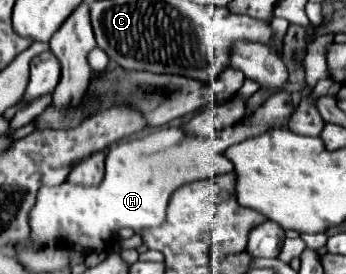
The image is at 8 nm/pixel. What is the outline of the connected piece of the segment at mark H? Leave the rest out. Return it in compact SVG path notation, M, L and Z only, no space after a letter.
M277 91L259 107L253 117L233 127L217 131L209 139L185 135L179 127L167 127L153 131L145 137L123 141L109 147L105 159L105 179L97 187L81 187L63 183L59 187L41 187L37 203L31 211L31 241L39 247L47 247L57 237L65 239L75 251L103 251L117 229L129 227L133 231L155 227L165 221L165 209L171 193L191 181L211 179L215 175L231 173L233 163L225 159L223 151L233 143L247 137L255 137L273 127L285 127L293 113L293 103L287 91Z

